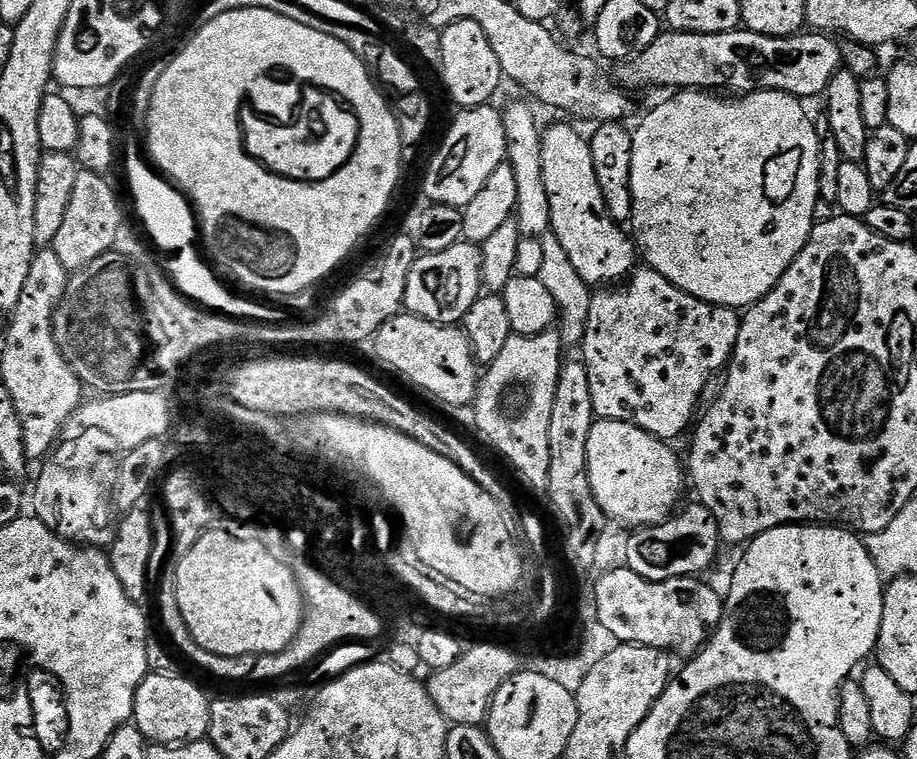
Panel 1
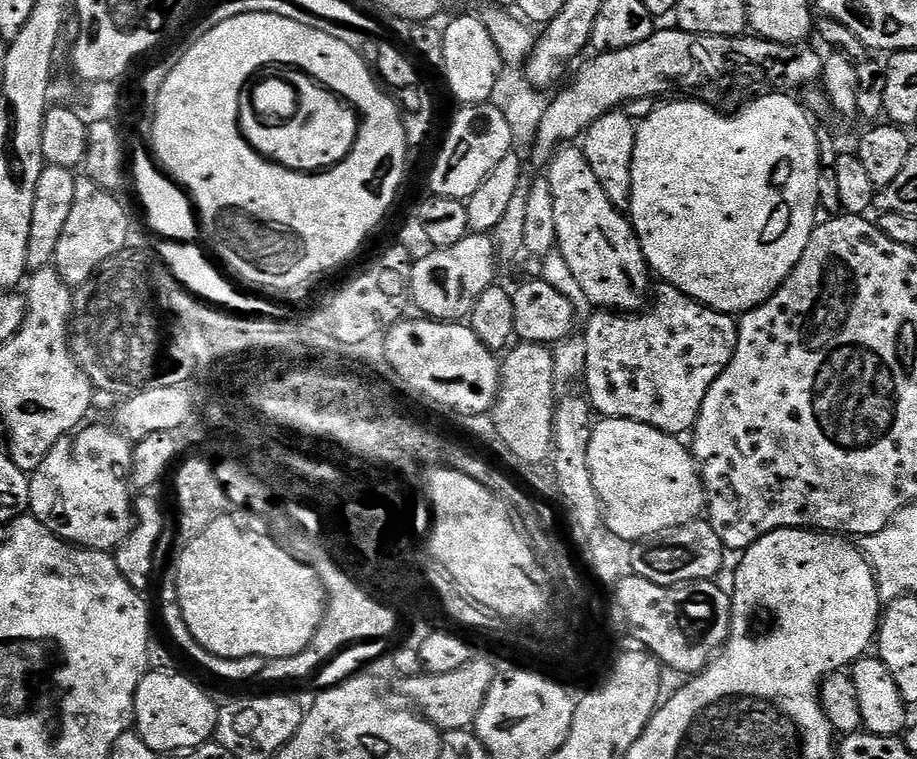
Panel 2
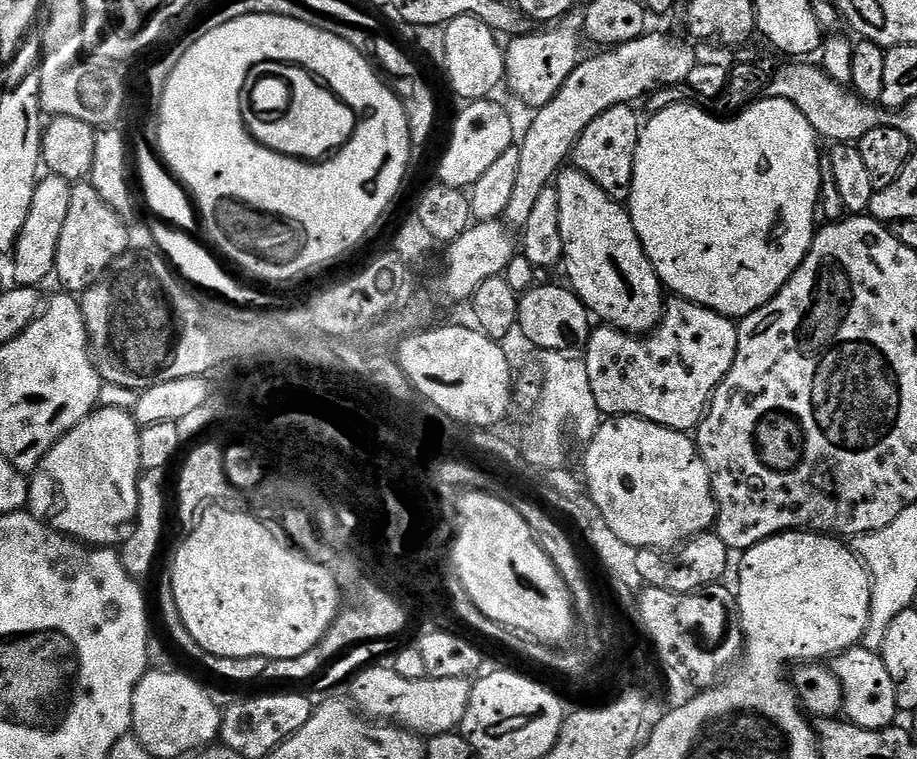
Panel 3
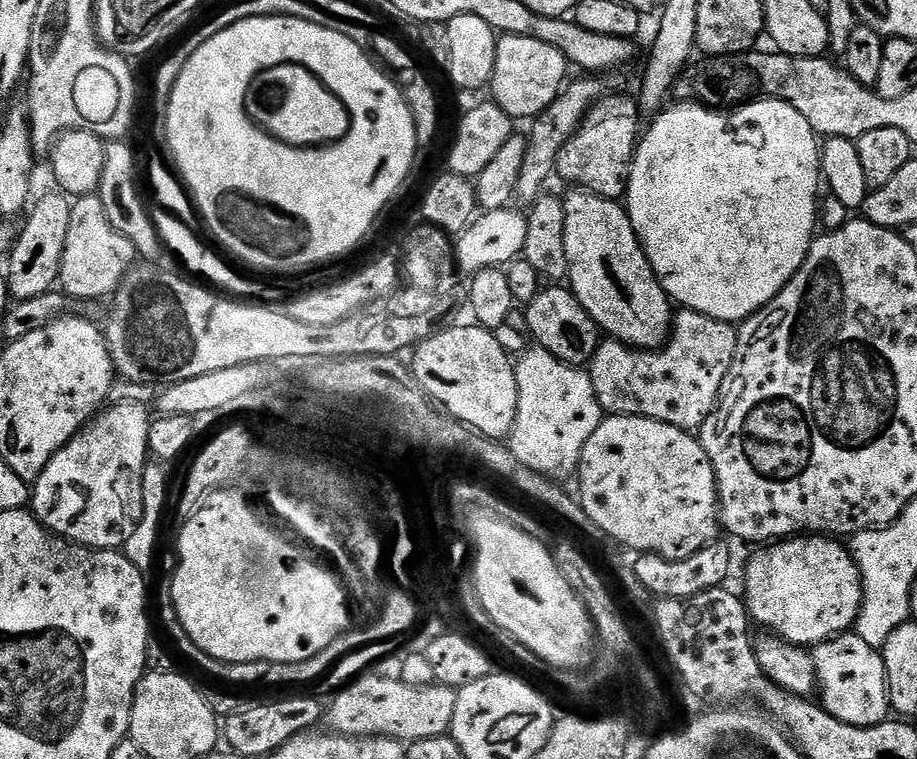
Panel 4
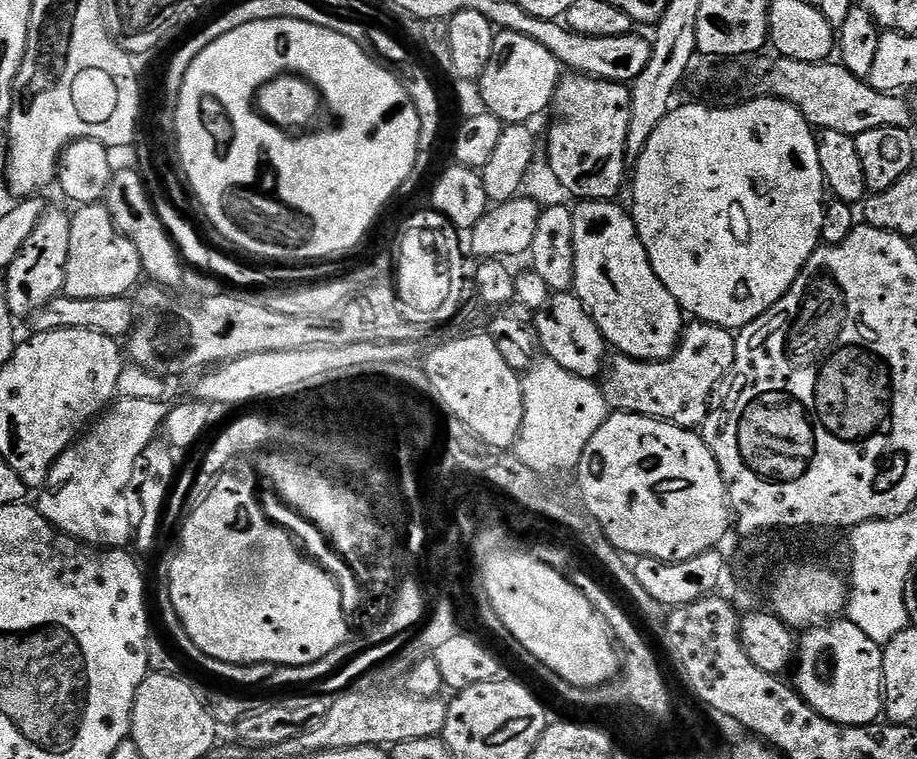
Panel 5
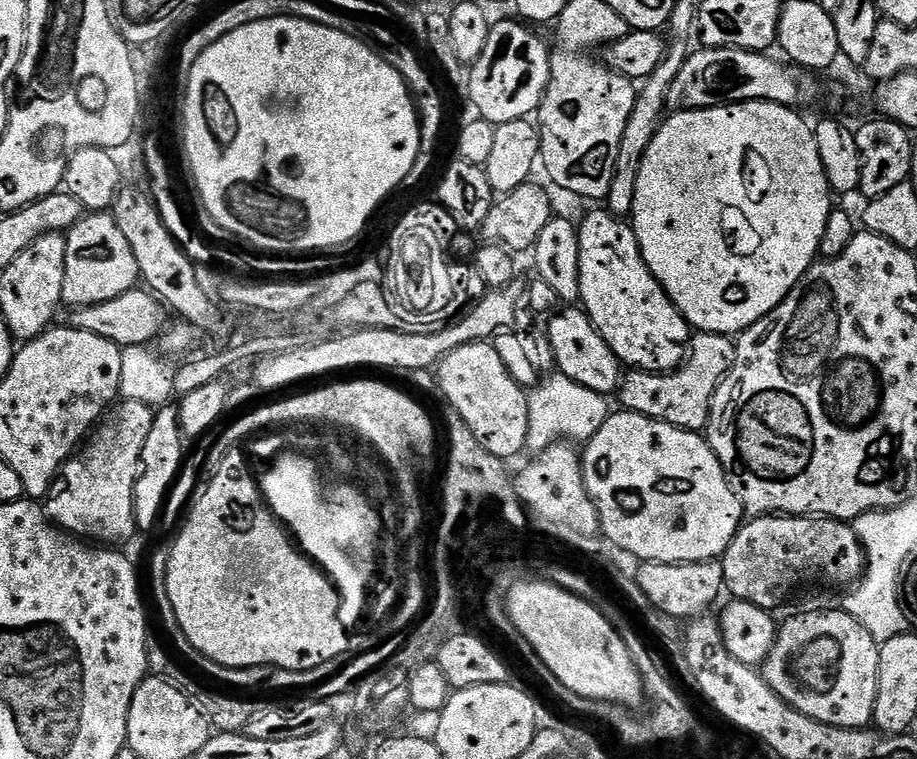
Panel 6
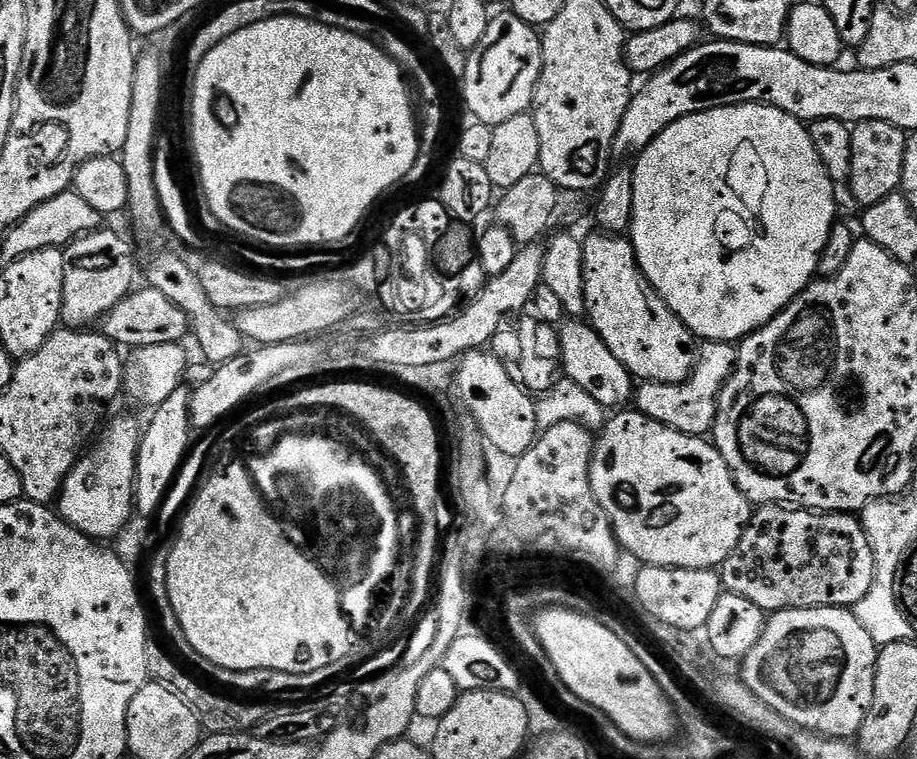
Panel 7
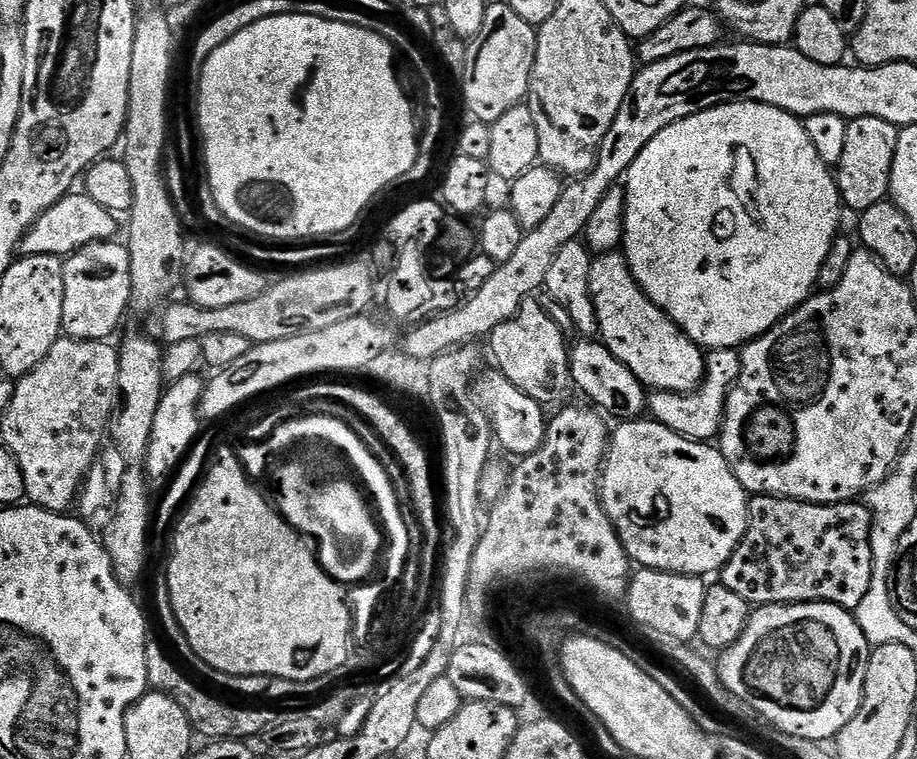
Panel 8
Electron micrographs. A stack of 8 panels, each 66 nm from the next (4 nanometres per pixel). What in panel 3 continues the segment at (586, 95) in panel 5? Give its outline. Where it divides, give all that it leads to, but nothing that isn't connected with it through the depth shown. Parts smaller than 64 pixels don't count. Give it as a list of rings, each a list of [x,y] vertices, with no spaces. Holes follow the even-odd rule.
[[[619,104],[606,110],[578,138],[572,149],[571,163],[582,174],[589,176],[612,200],[627,201],[632,195],[632,175],[634,174],[634,154],[640,141],[642,120],[636,117],[635,107]]]

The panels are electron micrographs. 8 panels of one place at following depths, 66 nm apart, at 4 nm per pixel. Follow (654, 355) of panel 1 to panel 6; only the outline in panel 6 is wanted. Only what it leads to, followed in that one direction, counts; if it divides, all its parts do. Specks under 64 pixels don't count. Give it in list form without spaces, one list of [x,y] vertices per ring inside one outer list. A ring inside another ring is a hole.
[[[696,332],[693,335],[688,359],[675,372],[641,372],[632,370],[621,379],[618,397],[625,409],[660,420],[688,432],[703,433],[708,427],[712,400],[718,386],[734,366],[736,340],[717,332]]]

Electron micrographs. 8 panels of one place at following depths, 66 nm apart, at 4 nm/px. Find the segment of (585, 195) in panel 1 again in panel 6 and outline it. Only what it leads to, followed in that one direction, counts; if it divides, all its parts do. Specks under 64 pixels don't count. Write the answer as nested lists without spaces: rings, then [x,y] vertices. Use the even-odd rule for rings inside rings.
[[[607,210],[592,212],[584,221],[579,221],[578,246],[580,247],[580,298],[579,303],[590,322],[602,334],[606,346],[620,359],[621,365],[641,372],[675,372],[688,359],[694,329],[688,319],[674,306],[666,290],[650,274],[642,258],[642,250],[636,241],[636,232],[631,223],[613,216]]]

